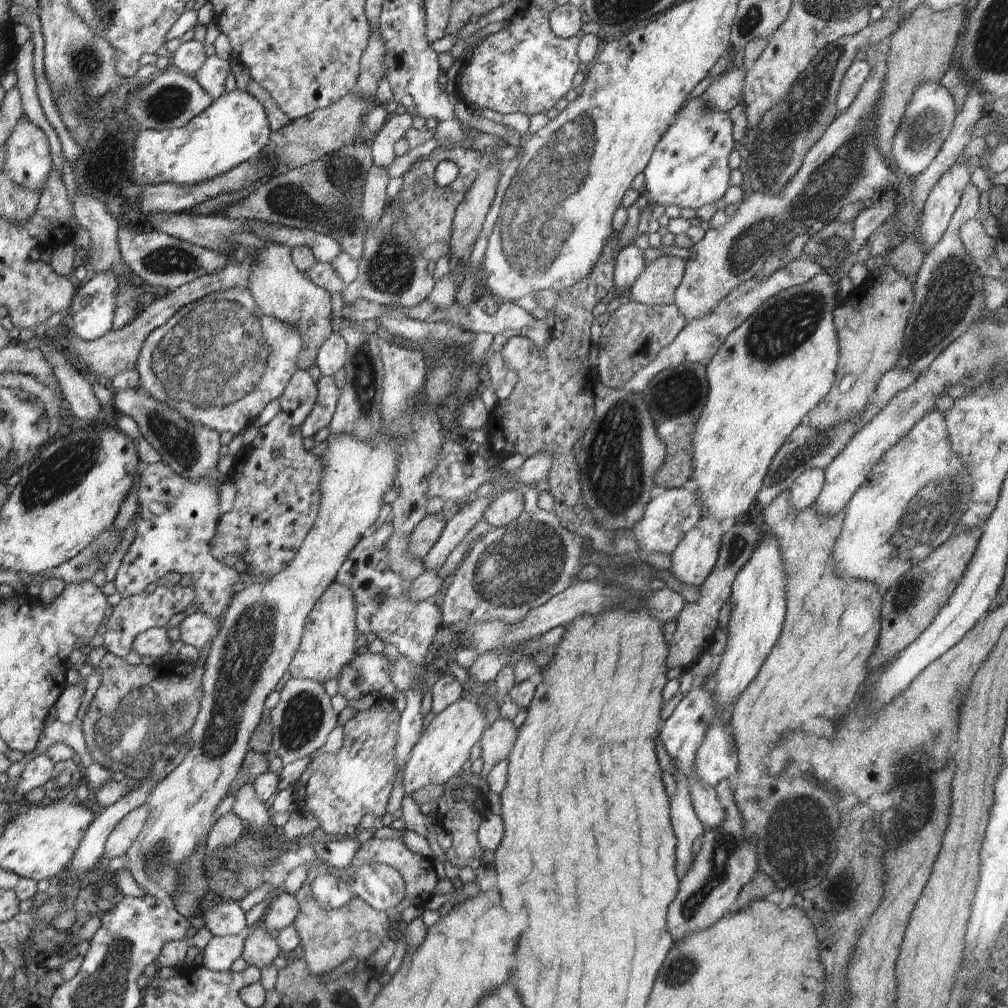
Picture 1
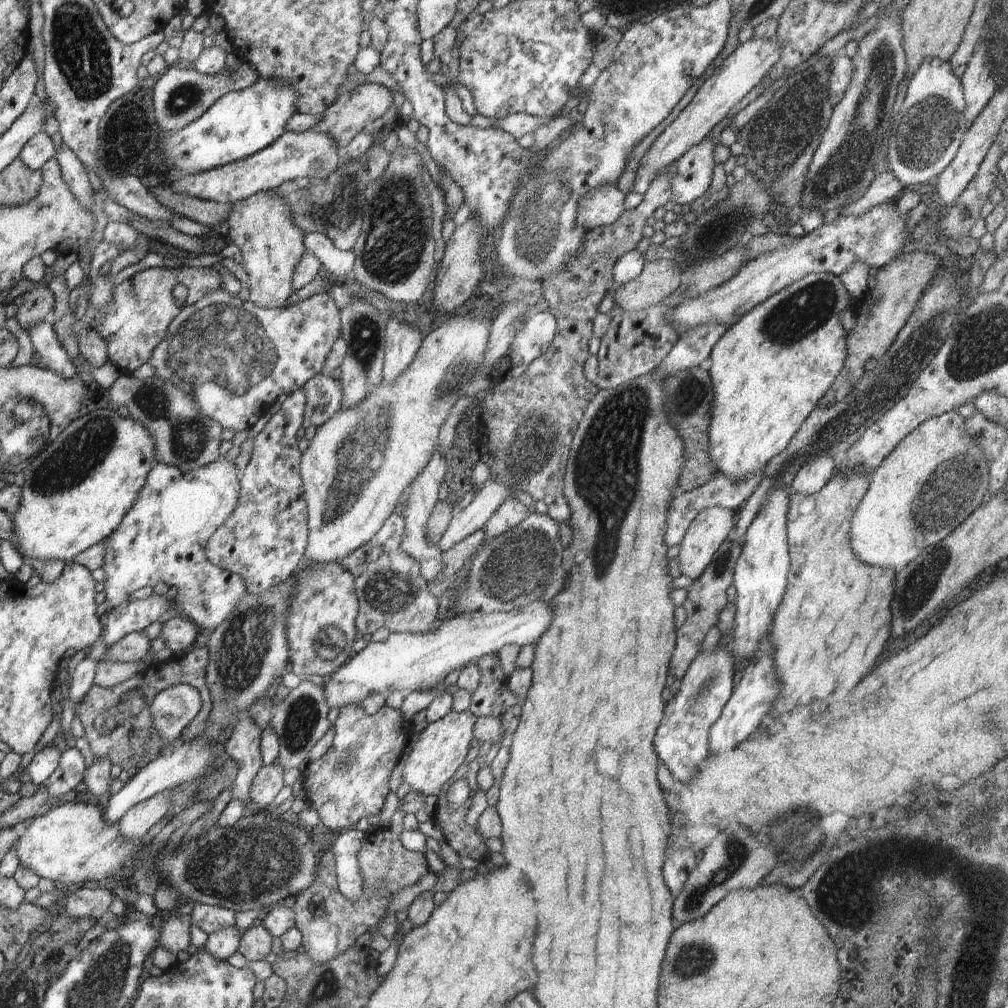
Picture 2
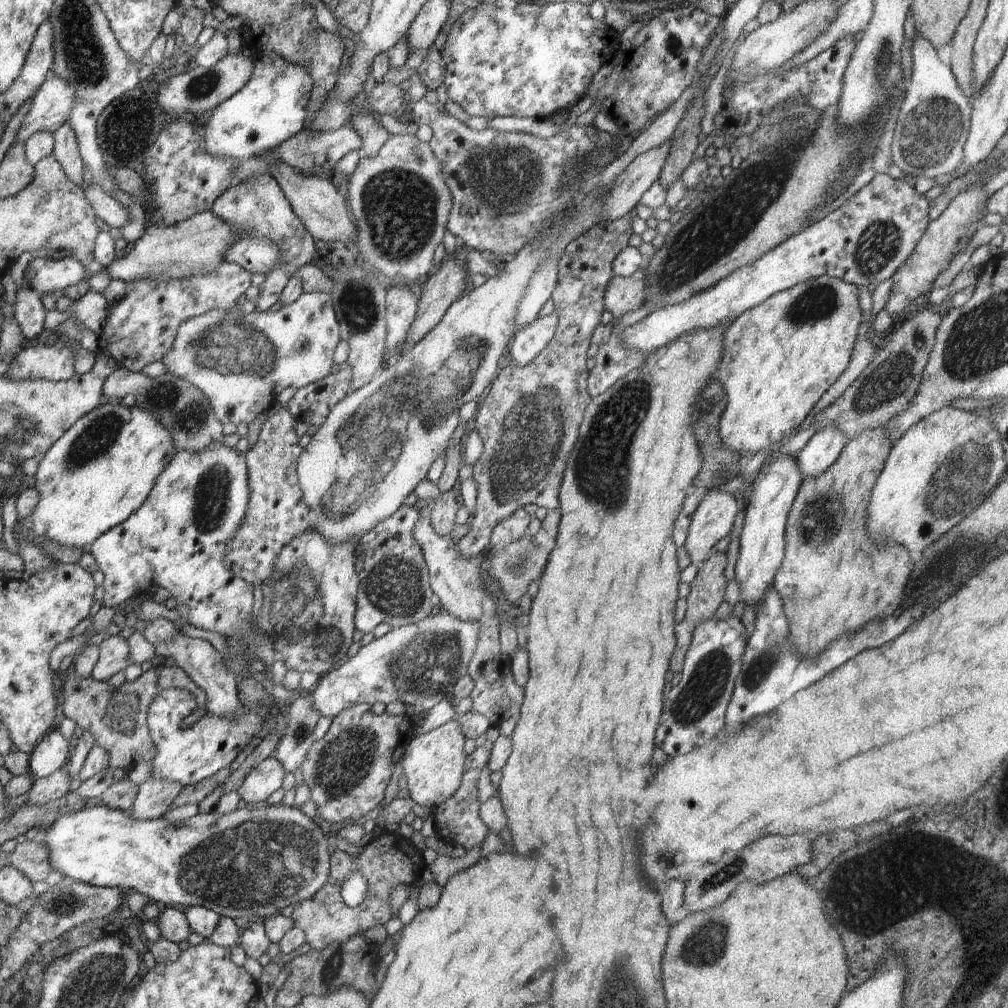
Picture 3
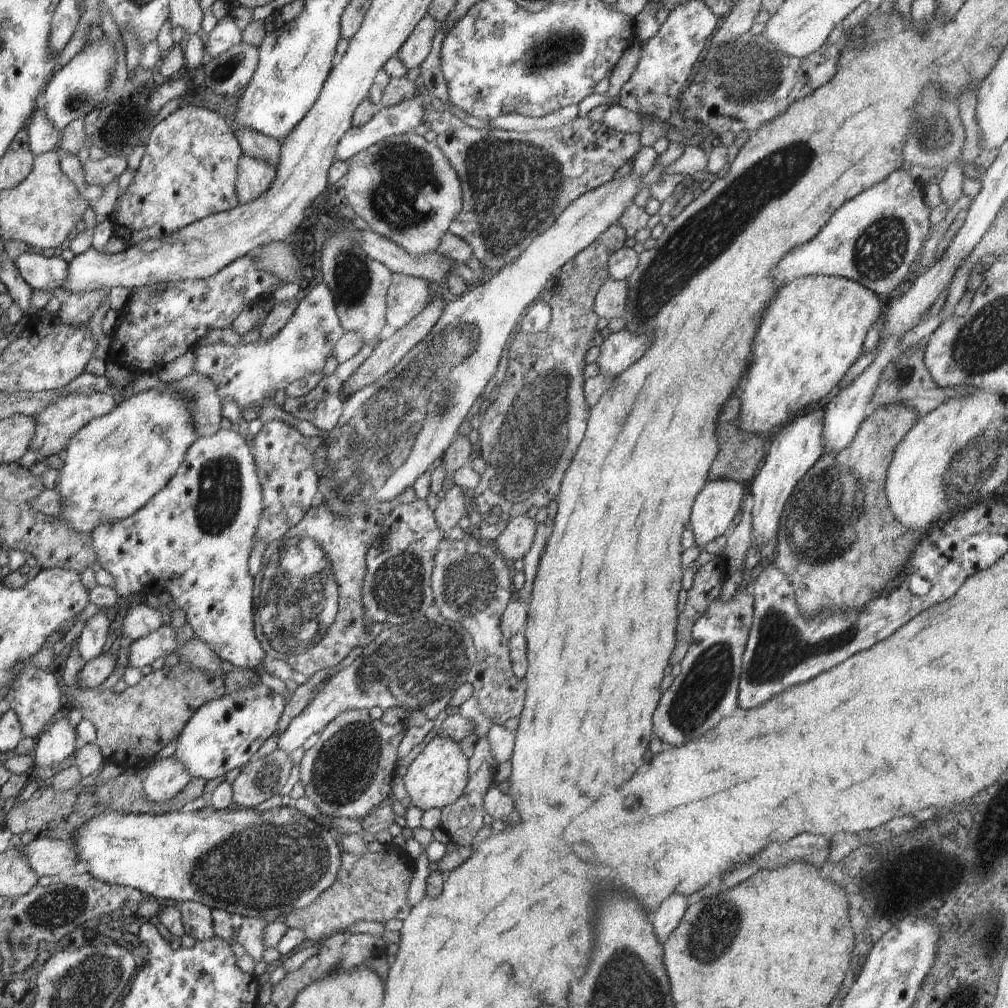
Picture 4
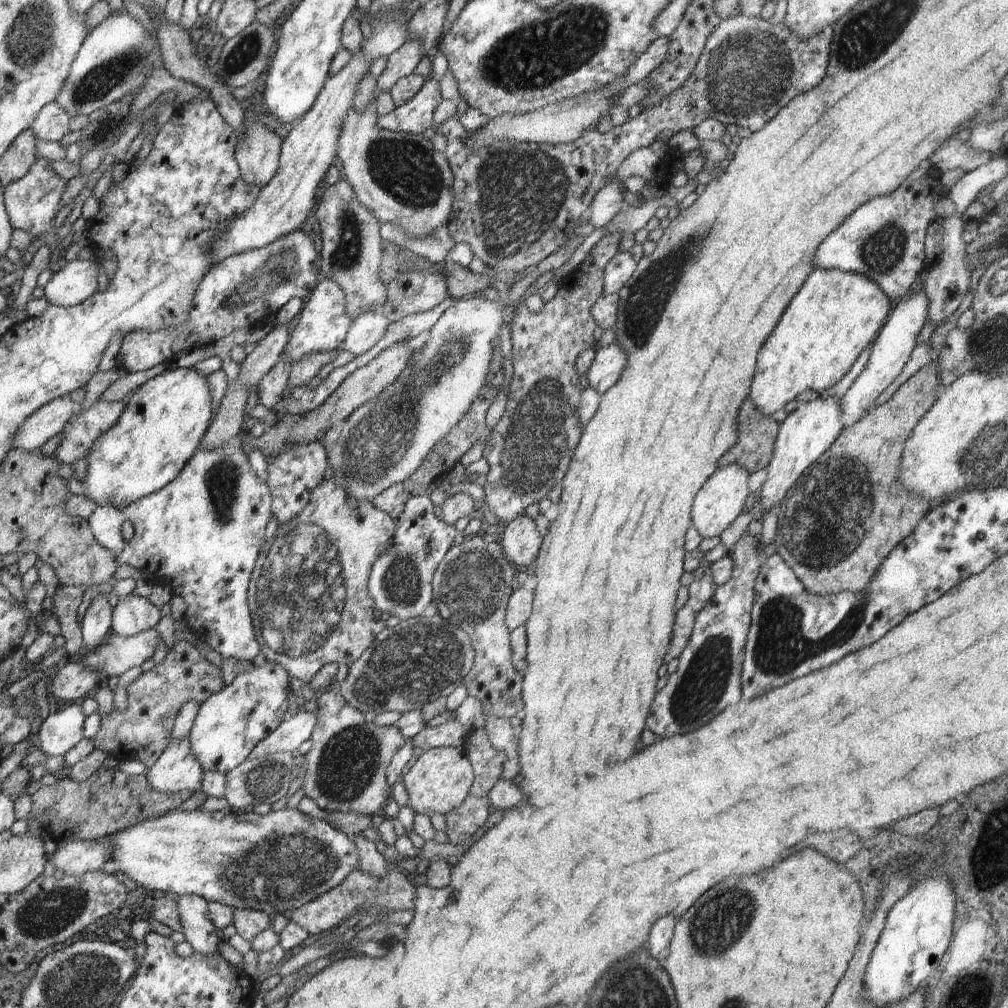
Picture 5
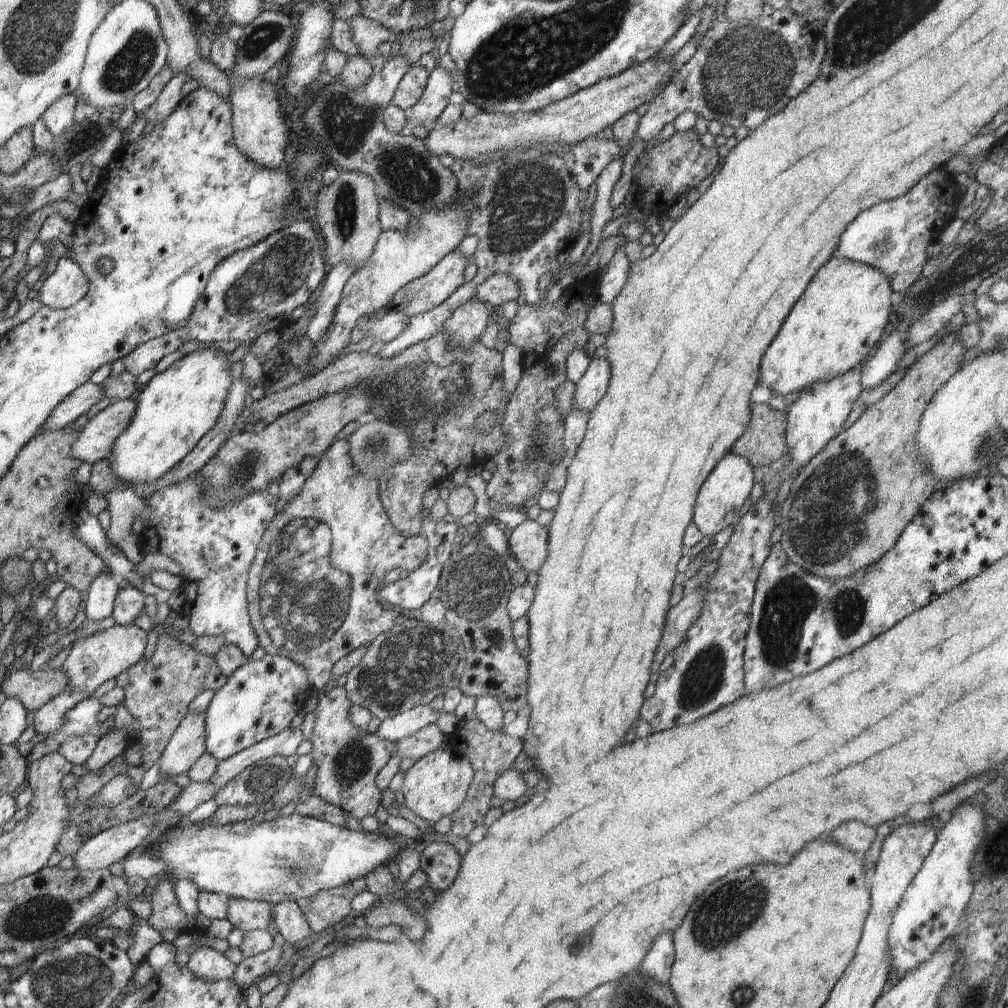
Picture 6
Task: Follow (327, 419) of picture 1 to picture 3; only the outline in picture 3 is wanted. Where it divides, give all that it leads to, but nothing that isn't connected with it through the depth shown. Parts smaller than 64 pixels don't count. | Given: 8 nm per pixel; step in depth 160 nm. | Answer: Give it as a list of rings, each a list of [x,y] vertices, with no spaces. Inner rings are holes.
[[[343,364],[342,369],[336,374],[330,373],[319,381],[299,388],[287,403],[287,410],[300,422],[308,426],[320,426],[338,402],[349,392],[353,372],[348,364]]]

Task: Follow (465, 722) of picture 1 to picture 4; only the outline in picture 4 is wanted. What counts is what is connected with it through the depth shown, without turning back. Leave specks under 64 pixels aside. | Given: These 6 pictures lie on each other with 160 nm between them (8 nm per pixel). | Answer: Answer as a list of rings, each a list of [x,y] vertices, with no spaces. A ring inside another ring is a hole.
[[[436,736],[408,766],[408,772],[402,778],[410,796],[411,804],[424,812],[430,809],[442,810],[445,806],[456,802],[464,794],[468,780],[468,771],[469,759],[462,753],[458,743],[449,738]]]

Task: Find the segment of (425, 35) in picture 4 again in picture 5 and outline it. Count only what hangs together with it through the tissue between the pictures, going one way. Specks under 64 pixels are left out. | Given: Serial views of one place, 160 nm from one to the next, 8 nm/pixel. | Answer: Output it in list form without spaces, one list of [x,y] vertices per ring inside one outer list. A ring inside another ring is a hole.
[[[420,38],[406,42],[397,52],[387,58],[386,69],[377,78],[376,94],[380,94],[382,90],[390,91],[390,88],[396,84],[396,80],[413,74],[423,57]]]

